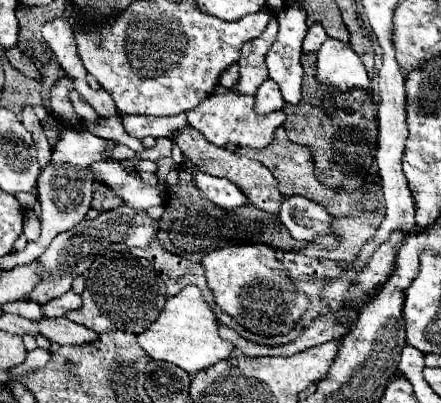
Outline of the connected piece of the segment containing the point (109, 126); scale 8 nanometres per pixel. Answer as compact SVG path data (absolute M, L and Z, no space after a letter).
M101 116L97 122L83 122L83 126L85 126L91 134L95 134L95 136L99 136L99 138L107 138L107 140L119 140L121 144L129 146L129 148L135 150L135 152L145 150L143 144L141 144L137 138L127 136L127 132L123 132L121 118L119 118L119 116L107 116L107 118Z

